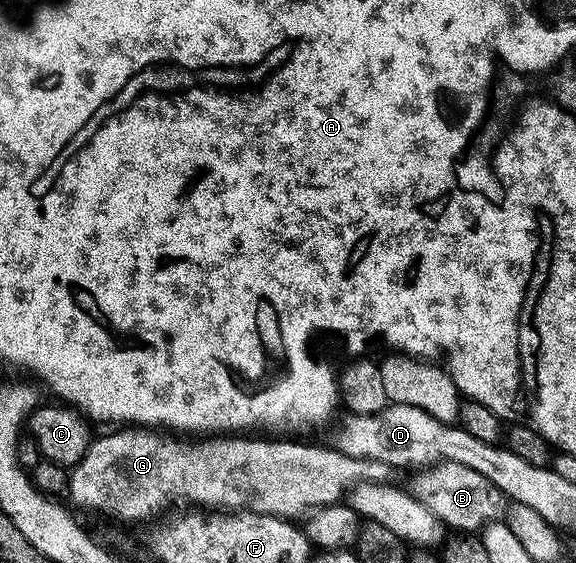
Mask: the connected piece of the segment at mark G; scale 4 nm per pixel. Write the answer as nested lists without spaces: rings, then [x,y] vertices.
[[[122,427],[117,432],[113,432],[111,434],[107,434],[101,438],[96,437],[92,439],[92,442],[88,446],[86,450],[85,456],[82,458],[81,461],[75,467],[72,467],[70,474],[68,475],[68,497],[72,498],[72,500],[79,506],[83,508],[93,508],[99,512],[105,512],[107,514],[111,514],[125,522],[147,522],[150,523],[152,520],[158,519],[160,515],[164,513],[162,512],[163,509],[166,508],[167,505],[170,504],[174,498],[184,498],[185,501],[191,502],[187,504],[194,504],[196,507],[199,508],[218,508],[220,511],[223,512],[234,512],[237,510],[252,510],[253,512],[257,512],[258,514],[272,514],[273,516],[277,516],[278,518],[285,518],[288,520],[299,520],[302,519],[304,516],[310,515],[312,512],[319,510],[323,506],[333,506],[336,505],[350,491],[352,488],[359,485],[361,482],[382,482],[384,484],[390,483],[392,481],[391,474],[393,474],[392,467],[386,466],[385,464],[381,464],[380,462],[374,462],[373,460],[365,460],[364,458],[354,458],[353,456],[345,456],[341,453],[340,450],[336,450],[332,448],[330,445],[327,446],[310,446],[307,442],[266,442],[266,437],[263,436],[207,436],[204,437],[202,440],[187,440],[191,442],[182,442],[182,437],[179,436],[172,436],[170,433],[167,432],[156,432],[154,429],[151,428],[130,428],[130,427]]]

